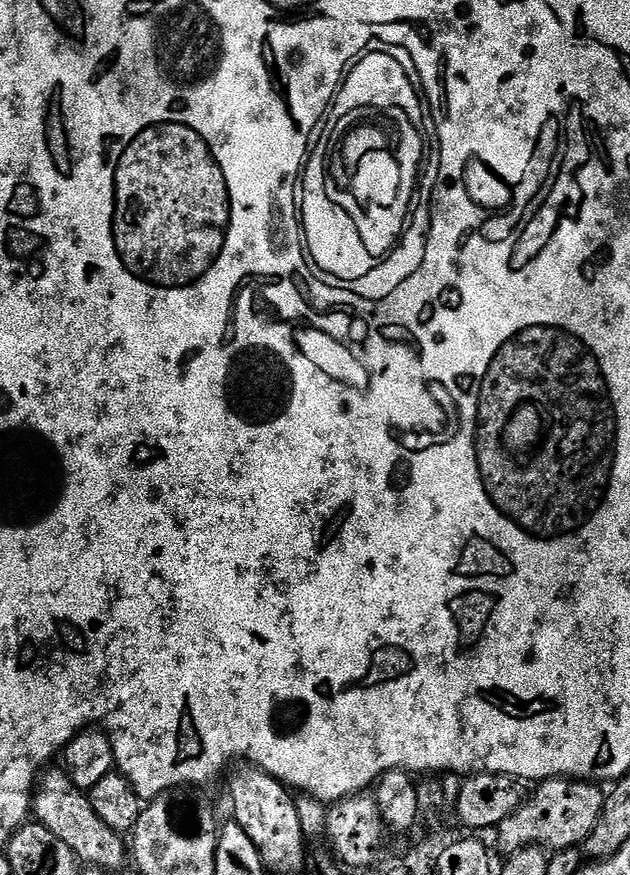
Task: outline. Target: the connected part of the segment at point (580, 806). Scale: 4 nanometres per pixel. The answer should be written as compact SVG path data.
M575 778L542 780L535 785L536 793L529 795L520 809L498 826L500 848L504 854L511 854L533 846L553 853L567 848L579 849L592 836L594 826L604 809L606 792L599 783Z

